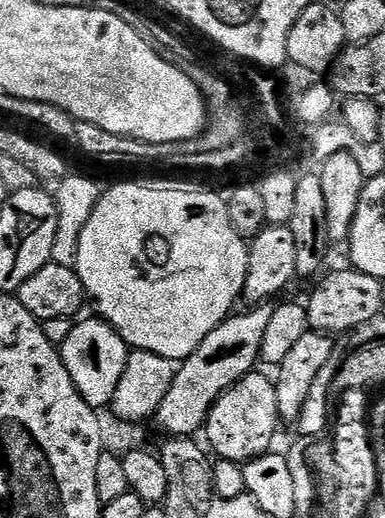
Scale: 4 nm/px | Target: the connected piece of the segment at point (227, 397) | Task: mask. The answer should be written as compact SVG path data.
M252 372L243 376L225 394L219 396L206 419L203 434L209 437L208 449L218 459L244 464L270 453L277 436L277 384L272 377Z

